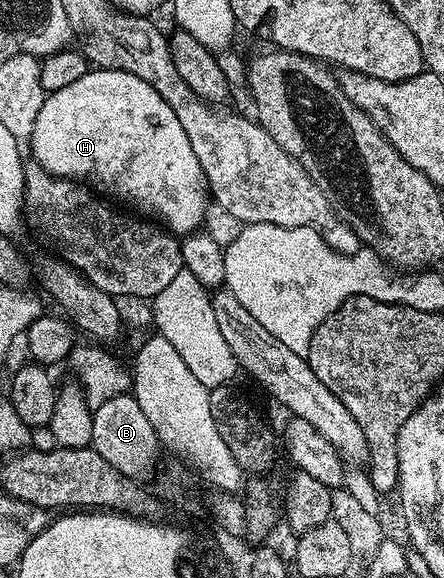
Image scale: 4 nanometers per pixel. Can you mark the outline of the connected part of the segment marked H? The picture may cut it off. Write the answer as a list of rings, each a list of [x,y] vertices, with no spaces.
[[[87,69],[80,81],[49,92],[36,117],[30,145],[33,160],[50,175],[83,181],[107,196],[123,199],[138,207],[139,214],[161,220],[175,236],[185,237],[203,226],[208,188],[192,145],[188,145],[188,137],[184,129],[180,129],[172,105],[168,105],[148,81],[140,81],[140,77],[132,77],[132,73]]]

